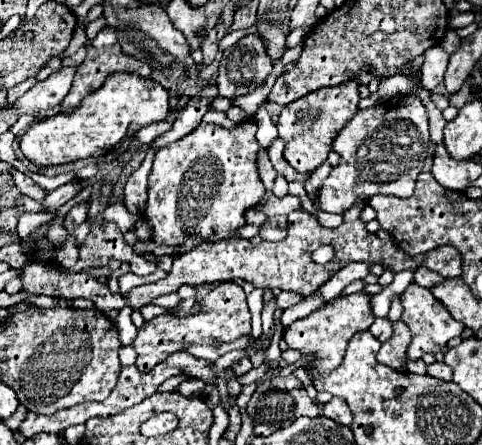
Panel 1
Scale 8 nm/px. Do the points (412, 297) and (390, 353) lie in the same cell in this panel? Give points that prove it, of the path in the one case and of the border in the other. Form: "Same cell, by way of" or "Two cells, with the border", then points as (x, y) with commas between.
Two cells, with the border (402, 321), (409, 327), (409, 330), (412, 334), (412, 340), (407, 350), (408, 359)

